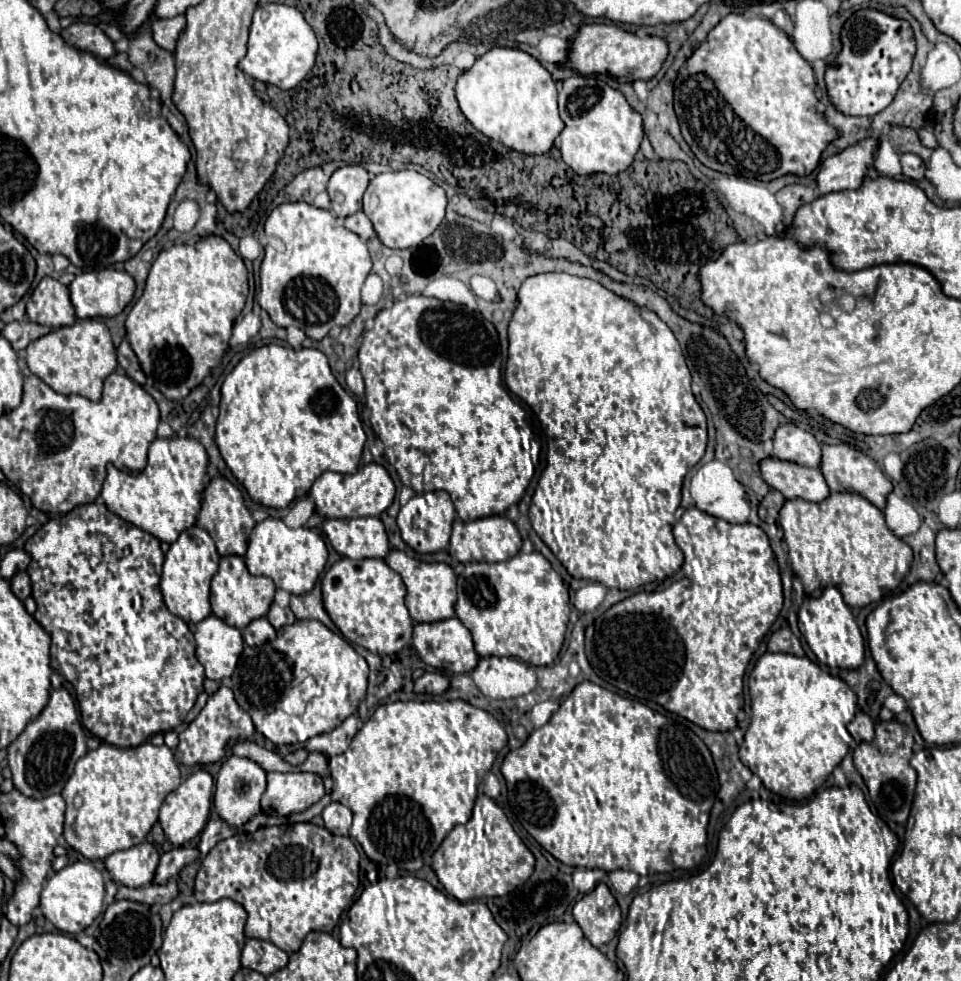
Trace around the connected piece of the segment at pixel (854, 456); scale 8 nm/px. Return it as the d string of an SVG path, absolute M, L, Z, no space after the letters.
M842 443L842 445L824 445L822 447L820 471L824 473L830 491L858 493L864 499L868 499L872 505L876 505L880 511L886 507L886 495L892 491L890 479L886 479L886 475L880 471L880 467L874 463L874 459L870 459L862 451L854 449L852 445L846 445L846 443Z

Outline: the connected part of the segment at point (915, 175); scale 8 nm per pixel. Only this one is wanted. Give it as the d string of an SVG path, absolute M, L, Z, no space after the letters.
M904 153L904 155L900 155L900 163L902 163L902 173L904 173L906 177L910 177L910 179L914 179L914 181L924 179L924 169L926 169L926 165L924 165L924 161L922 161L918 155L914 155L914 153Z

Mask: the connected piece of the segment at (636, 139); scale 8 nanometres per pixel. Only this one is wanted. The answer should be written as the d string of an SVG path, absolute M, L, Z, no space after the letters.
M572 75L558 95L564 131L558 137L564 163L578 175L616 175L630 167L642 143L642 117L634 113L624 95L594 75Z

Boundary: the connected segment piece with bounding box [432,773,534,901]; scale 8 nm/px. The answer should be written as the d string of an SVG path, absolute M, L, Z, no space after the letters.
M486 773L480 786L480 793L484 795L478 795L470 821L456 825L432 857L434 873L438 875L446 893L458 901L502 897L524 885L534 871L534 855L516 835L504 811L492 801L500 792L500 781L494 777L494 773Z

